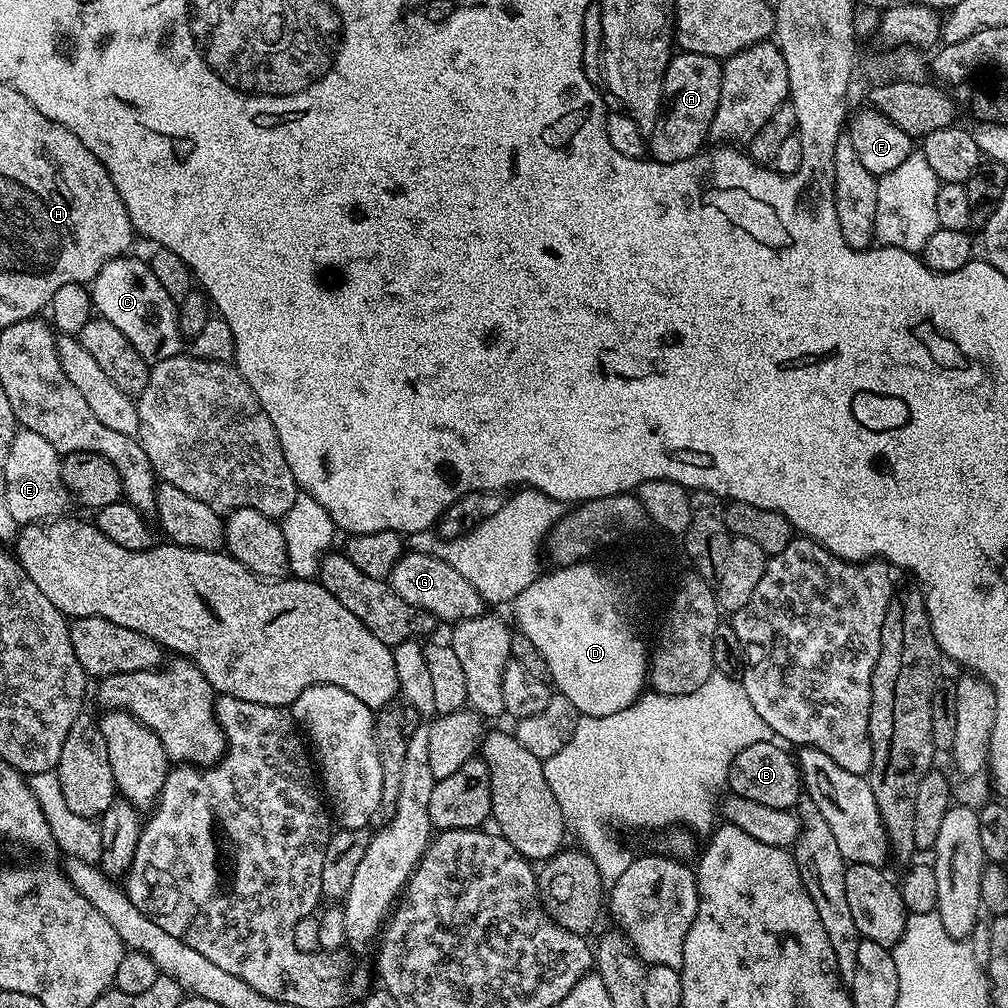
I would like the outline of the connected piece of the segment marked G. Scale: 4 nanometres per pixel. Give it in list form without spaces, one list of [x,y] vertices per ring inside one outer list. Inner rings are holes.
[[[410,550],[404,553],[392,568],[388,581],[395,593],[412,608],[426,609],[435,619],[449,624],[478,617],[486,610],[486,601],[478,594],[477,588],[466,581],[458,570],[450,566],[447,560],[424,552]]]

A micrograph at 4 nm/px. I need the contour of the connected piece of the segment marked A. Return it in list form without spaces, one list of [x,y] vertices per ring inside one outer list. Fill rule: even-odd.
[[[677,51],[664,72],[664,98],[660,121],[648,140],[651,159],[669,164],[696,155],[709,143],[710,122],[718,110],[722,64],[715,56]]]

